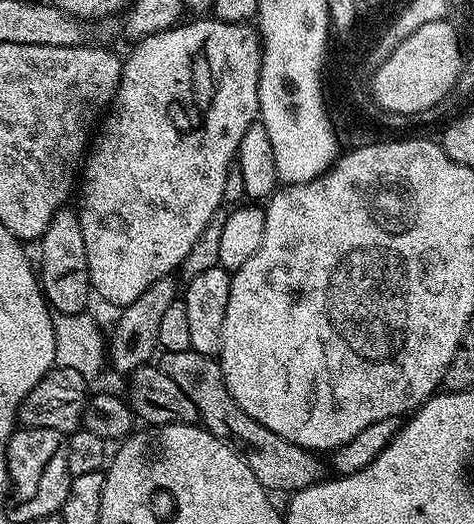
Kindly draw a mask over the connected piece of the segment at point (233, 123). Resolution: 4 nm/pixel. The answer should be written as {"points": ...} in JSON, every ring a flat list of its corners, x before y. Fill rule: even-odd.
{"points":[[201,16,198,22,182,21,176,26,172,26,170,30,164,30,158,34,152,34,146,38,140,39,136,43,137,46,129,55,124,55,121,64,121,83,117,89,117,94,113,97,111,109,108,111,107,117,104,119,103,125,100,127,101,139,97,142,97,150,90,149,87,157,83,162,83,173,79,178,79,194,81,190,81,206,79,205,79,217,81,227,83,228,83,244,87,244,87,268,89,269,89,285,92,293,97,294,105,302,110,302,116,308,124,308,127,304,131,304,131,300,139,300,139,296,143,296,143,292,147,292,147,288,151,288,151,284,155,284,155,280,170,277,174,273,173,269,180,267,184,263,187,252,191,252,195,240,199,240,199,236,203,232,203,228,207,228,207,224,211,220,211,216,215,216,222,209,225,197,223,196,223,184,227,184,227,172,230,166,234,165,237,157,237,149,239,148,239,140,243,140,243,132,247,132,247,128,251,128,253,122,259,118,259,72,261,71,261,36,260,33,252,25,243,22,218,22,212,16]]}

